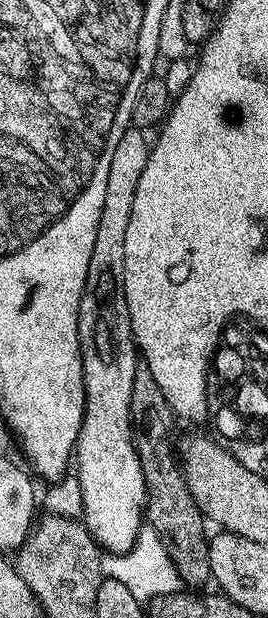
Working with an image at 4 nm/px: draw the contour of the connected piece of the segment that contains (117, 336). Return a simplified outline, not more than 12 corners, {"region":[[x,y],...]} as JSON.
{"region":[[150,141],[114,147],[78,307],[82,524],[134,547],[148,504],[130,411],[126,227]]}

